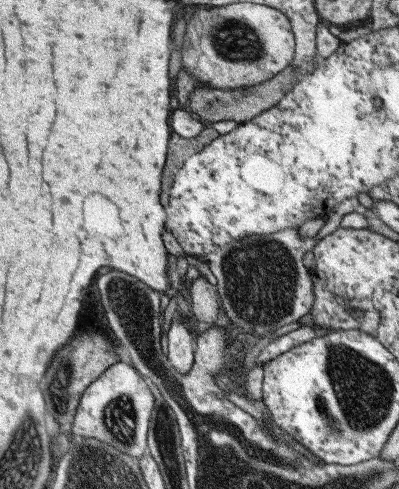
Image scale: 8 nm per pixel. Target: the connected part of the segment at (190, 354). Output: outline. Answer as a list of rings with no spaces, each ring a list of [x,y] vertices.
[[[177,312],[168,334],[168,358],[179,373],[186,374],[195,364],[197,336],[184,326],[184,315]]]

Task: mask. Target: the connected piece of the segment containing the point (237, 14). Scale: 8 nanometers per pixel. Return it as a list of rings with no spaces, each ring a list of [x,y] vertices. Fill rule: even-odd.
[[[248,2],[230,4],[226,8],[222,6],[212,10],[194,8],[194,14],[188,20],[186,42],[190,46],[186,46],[184,62],[190,62],[192,68],[188,66],[184,68],[196,78],[199,86],[211,89],[238,89],[266,82],[276,74],[287,70],[295,56],[295,34],[290,18],[284,16],[280,9],[248,4]]]

